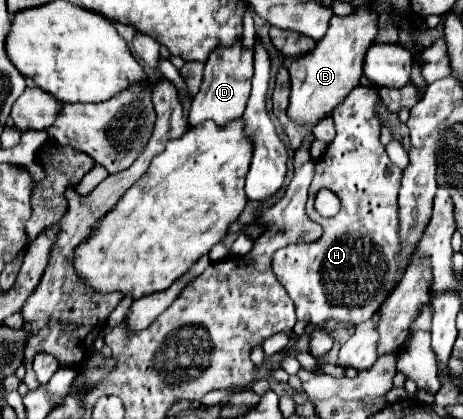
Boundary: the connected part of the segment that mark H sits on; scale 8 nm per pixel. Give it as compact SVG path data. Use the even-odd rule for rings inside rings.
M357 86L347 94L347 100L335 108L333 120L337 136L317 162L307 200L307 216L319 222L325 234L315 244L285 246L277 250L273 258L275 276L295 302L299 320L311 324L321 324L329 318L361 324L379 310L387 292L391 292L399 280L395 258L399 254L397 194L401 170L389 160L379 142L381 124L375 114L377 102L377 90ZM323 188L335 192L341 200L341 210L333 218L323 218L313 208L315 196Z

